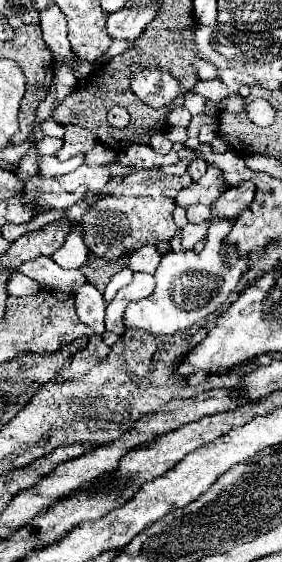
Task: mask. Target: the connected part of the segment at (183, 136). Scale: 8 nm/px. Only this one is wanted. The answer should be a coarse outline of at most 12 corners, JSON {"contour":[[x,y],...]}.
{"contour":[[168,126],[166,136],[172,143],[184,143],[187,128]]}

